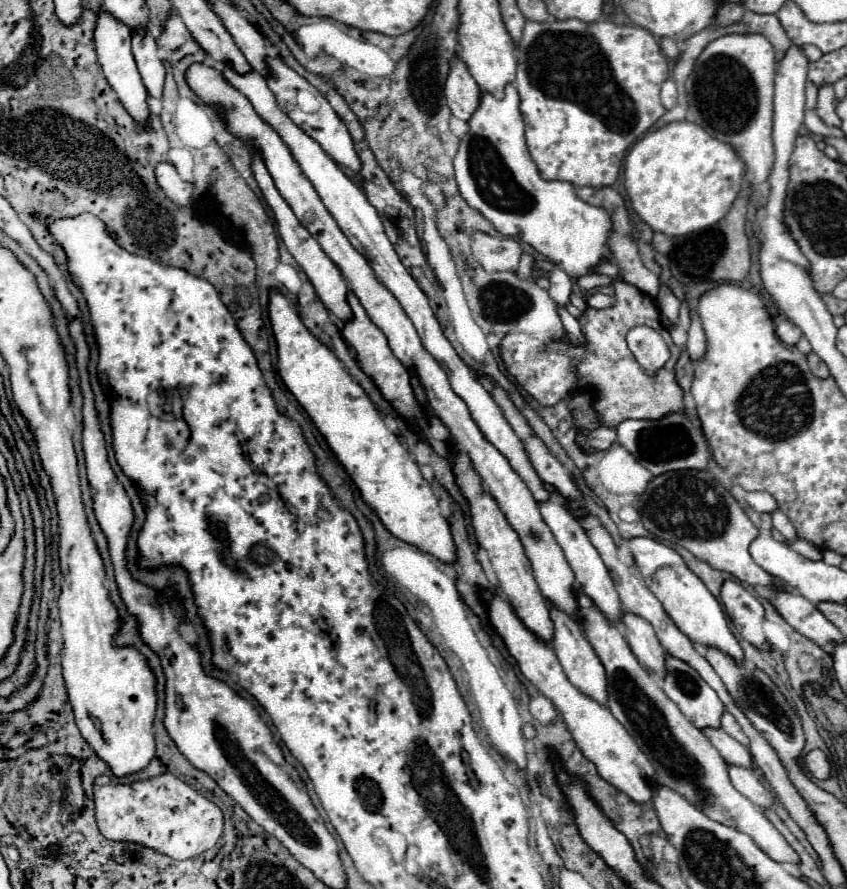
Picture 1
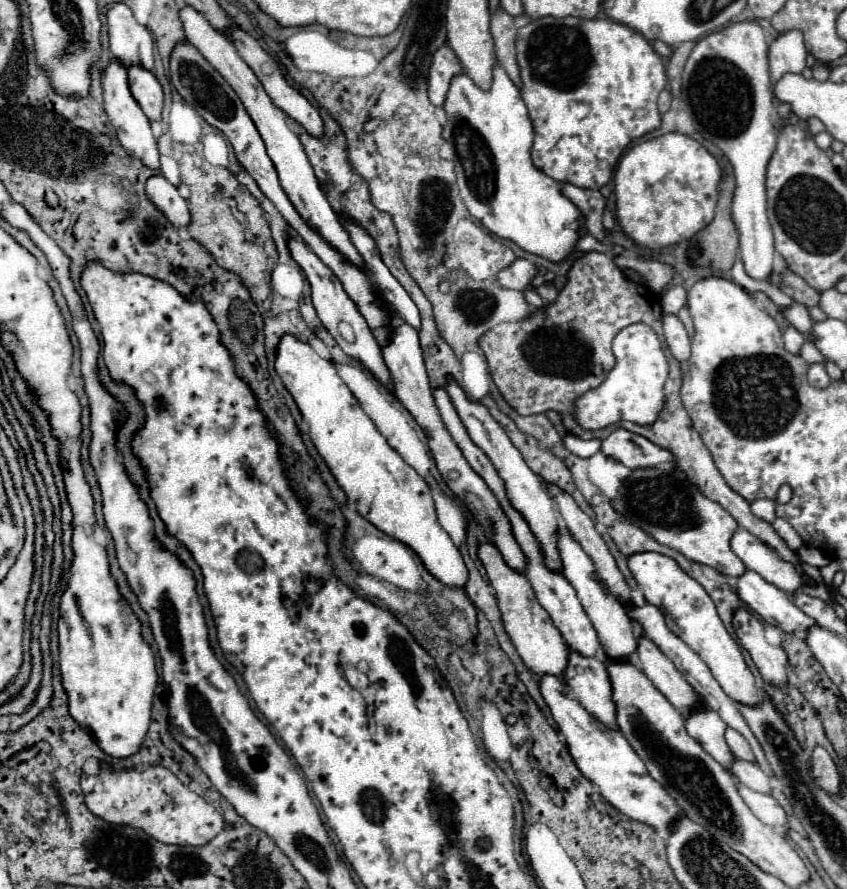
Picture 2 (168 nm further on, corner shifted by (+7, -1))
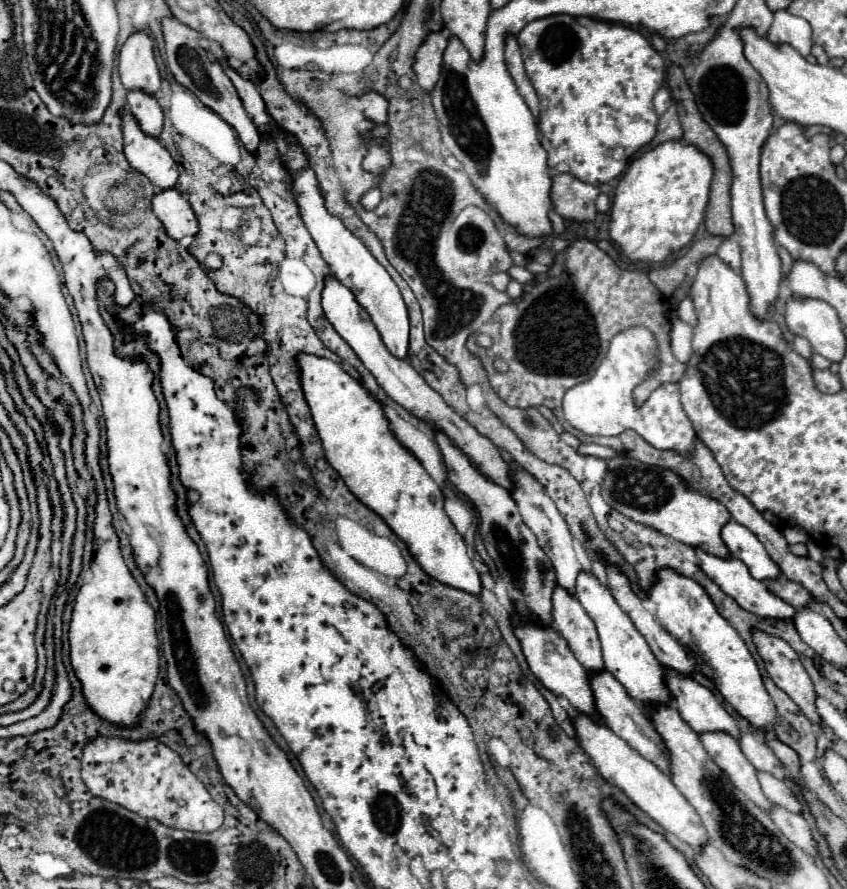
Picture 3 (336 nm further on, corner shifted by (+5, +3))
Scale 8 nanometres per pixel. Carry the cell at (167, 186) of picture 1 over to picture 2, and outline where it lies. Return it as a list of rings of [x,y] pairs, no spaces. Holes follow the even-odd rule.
[[[156,174],[146,182],[146,196],[166,218],[174,228],[188,226],[190,224],[190,212],[188,212],[188,202],[178,194],[178,188],[172,186],[164,176]]]

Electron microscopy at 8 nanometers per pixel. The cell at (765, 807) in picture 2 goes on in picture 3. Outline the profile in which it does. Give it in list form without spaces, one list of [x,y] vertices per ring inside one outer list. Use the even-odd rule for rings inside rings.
[[[772,804],[768,810],[768,816],[790,842],[800,846],[810,856],[816,856],[816,842],[812,840],[810,828],[808,828],[806,820],[802,818],[802,814],[794,814],[778,804]]]

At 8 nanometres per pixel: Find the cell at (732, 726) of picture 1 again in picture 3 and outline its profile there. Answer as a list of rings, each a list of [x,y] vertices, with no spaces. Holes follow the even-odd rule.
[[[740,734],[738,738],[740,742],[740,748],[744,752],[744,756],[750,760],[750,764],[756,768],[756,770],[762,770],[762,772],[770,772],[772,776],[784,780],[784,768],[780,766],[780,760],[772,754],[772,750],[768,750],[768,746],[764,746],[764,740],[758,738],[756,734]]]

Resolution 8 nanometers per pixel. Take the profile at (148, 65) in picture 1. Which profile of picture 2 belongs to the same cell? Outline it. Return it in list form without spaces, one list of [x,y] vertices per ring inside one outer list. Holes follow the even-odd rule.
[[[132,66],[128,70],[128,86],[130,86],[134,100],[138,102],[142,112],[148,116],[148,120],[150,122],[160,120],[160,116],[162,116],[162,86],[154,78],[154,74],[140,66]]]

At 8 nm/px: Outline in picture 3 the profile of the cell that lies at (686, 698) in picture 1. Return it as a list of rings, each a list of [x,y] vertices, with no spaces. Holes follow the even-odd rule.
[[[702,732],[700,740],[710,758],[724,770],[724,774],[734,782],[734,786],[748,798],[752,798],[756,806],[768,810],[770,802],[760,790],[756,768],[742,754],[736,738],[730,736],[728,732]]]

